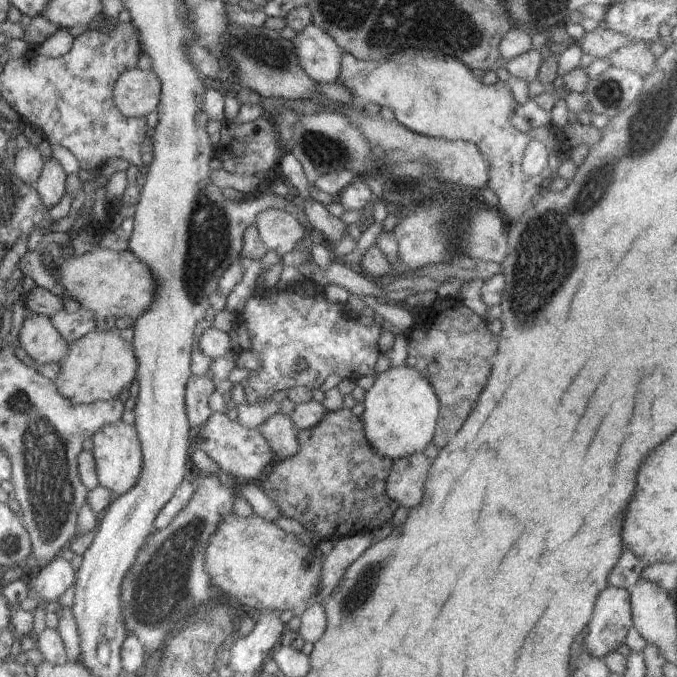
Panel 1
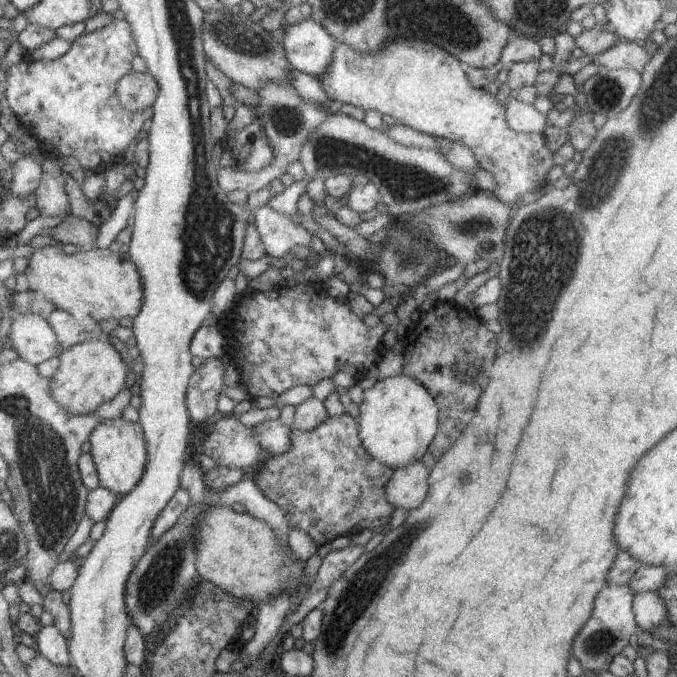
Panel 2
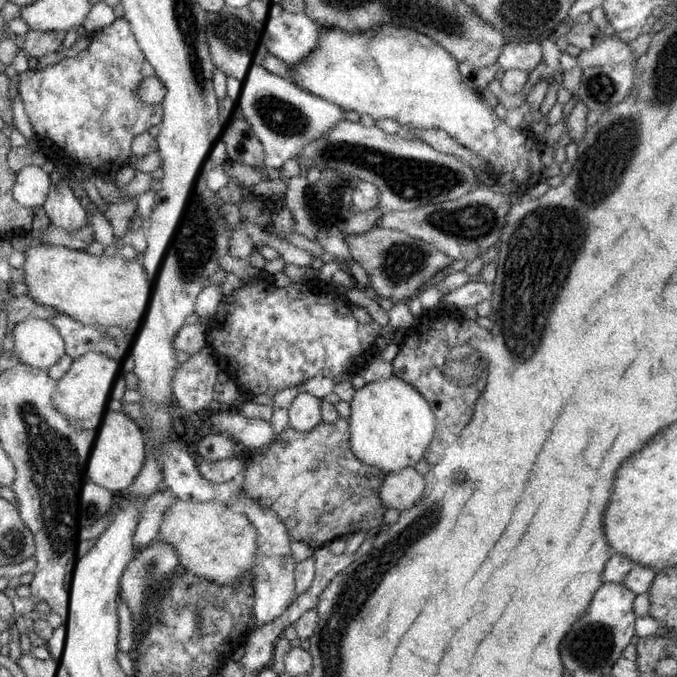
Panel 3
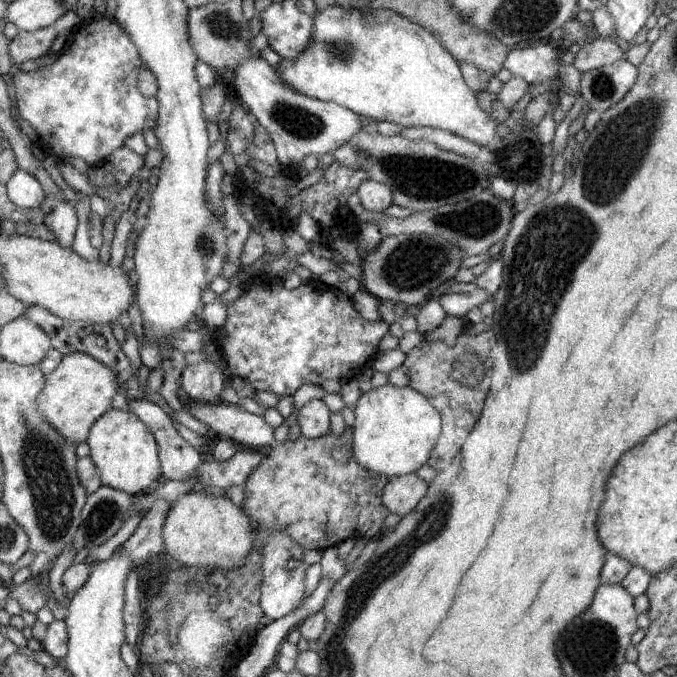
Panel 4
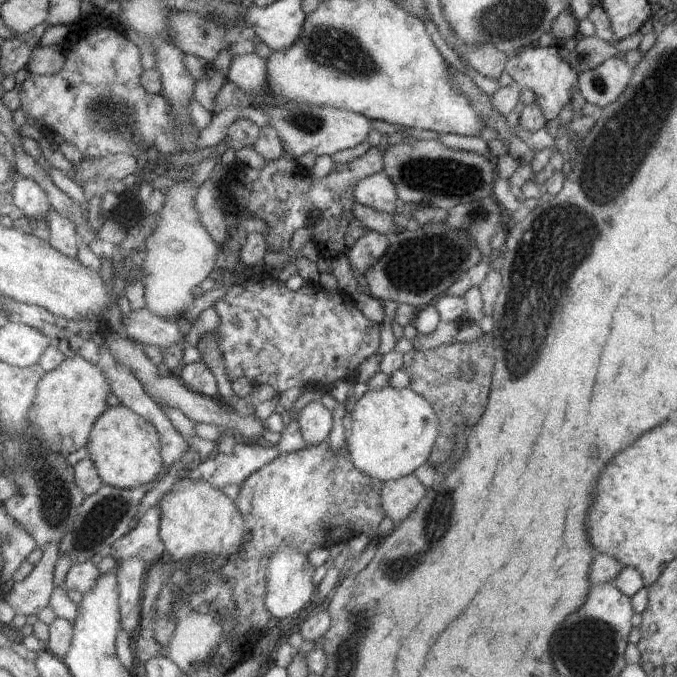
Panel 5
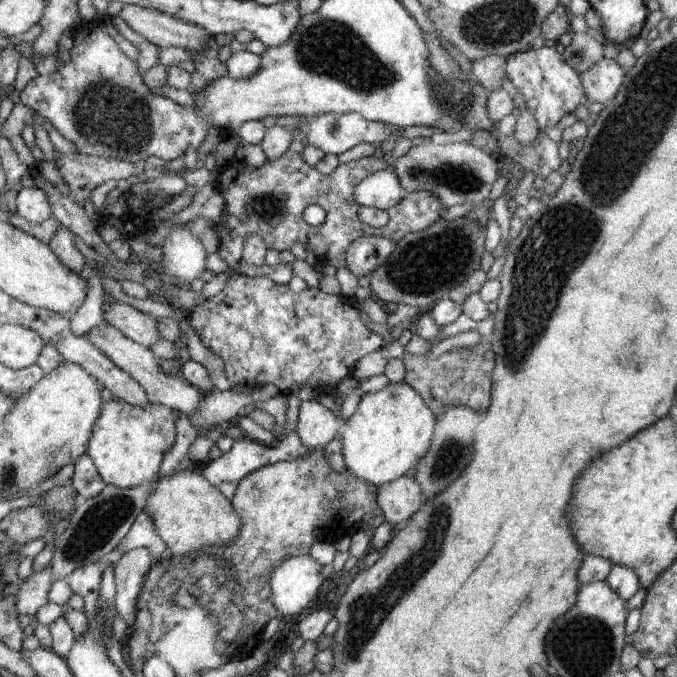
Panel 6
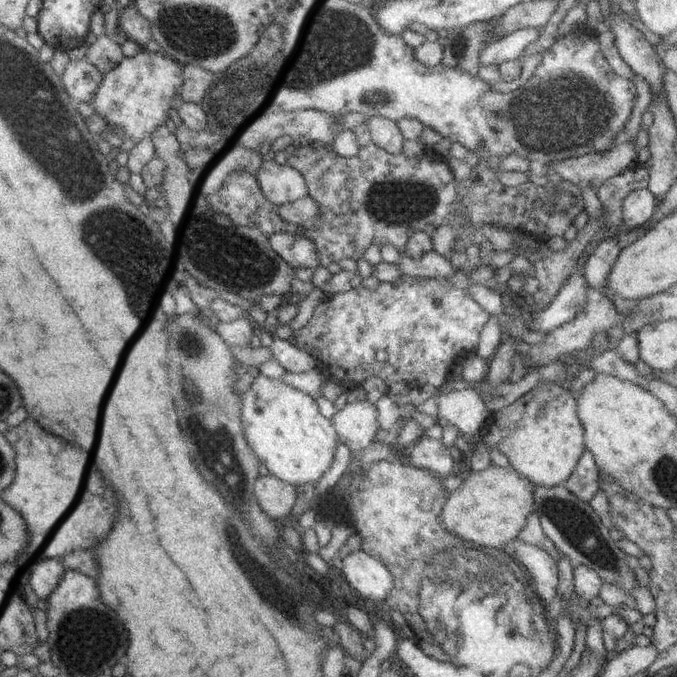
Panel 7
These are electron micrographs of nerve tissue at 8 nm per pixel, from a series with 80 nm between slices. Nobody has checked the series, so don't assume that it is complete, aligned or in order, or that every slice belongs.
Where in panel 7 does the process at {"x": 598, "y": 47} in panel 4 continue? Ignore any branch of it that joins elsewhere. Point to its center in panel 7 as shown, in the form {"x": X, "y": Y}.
{"x": 105, "y": 54}

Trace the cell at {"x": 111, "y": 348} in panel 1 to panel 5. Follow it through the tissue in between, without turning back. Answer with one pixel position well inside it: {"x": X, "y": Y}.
{"x": 70, "y": 400}

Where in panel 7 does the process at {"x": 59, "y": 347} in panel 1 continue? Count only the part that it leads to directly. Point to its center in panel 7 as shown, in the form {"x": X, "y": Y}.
{"x": 661, "y": 347}

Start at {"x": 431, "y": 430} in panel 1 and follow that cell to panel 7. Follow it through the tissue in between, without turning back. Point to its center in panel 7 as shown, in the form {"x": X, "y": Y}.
{"x": 281, "y": 427}

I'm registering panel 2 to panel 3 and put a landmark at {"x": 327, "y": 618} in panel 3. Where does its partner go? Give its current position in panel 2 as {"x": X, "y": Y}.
{"x": 331, "y": 619}

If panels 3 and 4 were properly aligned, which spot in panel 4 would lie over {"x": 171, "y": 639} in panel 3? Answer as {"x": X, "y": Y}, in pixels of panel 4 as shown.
{"x": 178, "y": 641}

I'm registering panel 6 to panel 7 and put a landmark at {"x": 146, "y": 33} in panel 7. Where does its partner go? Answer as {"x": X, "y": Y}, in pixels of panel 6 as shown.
{"x": 537, "y": 30}

